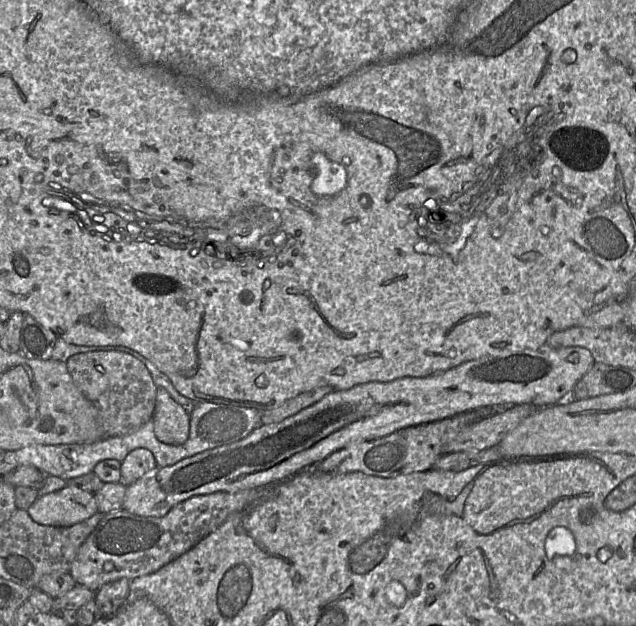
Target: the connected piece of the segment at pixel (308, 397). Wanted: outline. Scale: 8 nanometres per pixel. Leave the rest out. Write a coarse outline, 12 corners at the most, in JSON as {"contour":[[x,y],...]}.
{"contour":[[325,385],[303,392],[277,407],[262,411],[269,425],[297,414],[333,391]]}

